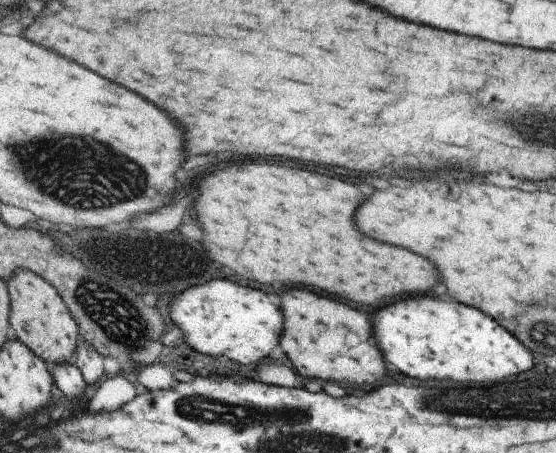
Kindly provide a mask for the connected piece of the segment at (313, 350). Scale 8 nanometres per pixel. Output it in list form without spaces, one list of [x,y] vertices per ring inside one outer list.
[[[287,290],[281,296],[281,304],[285,328],[279,346],[299,376],[339,384],[379,386],[379,380],[385,376],[385,362],[373,342],[369,316],[355,308],[347,310],[347,304],[317,296],[309,290]]]

